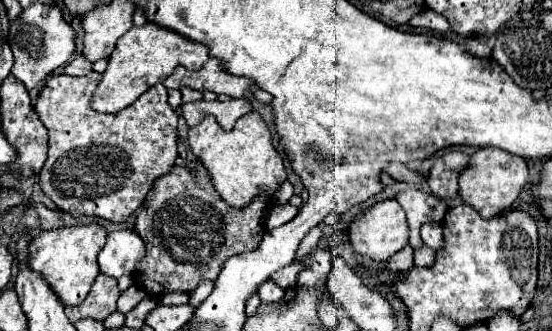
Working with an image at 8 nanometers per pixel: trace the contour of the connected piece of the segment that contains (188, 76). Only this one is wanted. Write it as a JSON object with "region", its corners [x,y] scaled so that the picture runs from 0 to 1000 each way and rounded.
{"region":[[[382,172],[364,208],[357,215],[342,215],[335,202],[321,202],[313,215],[313,227],[306,227],[295,257],[303,269],[324,269],[328,257],[342,257],[350,269],[379,269],[386,281],[411,281],[415,293],[440,293],[451,281],[451,269],[462,257],[458,239],[451,233],[429,233],[418,227],[408,196],[400,190],[400,178]]]}

